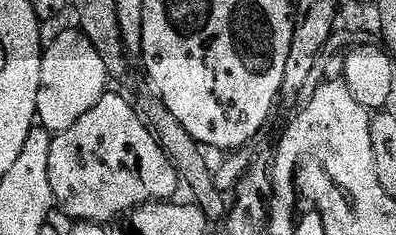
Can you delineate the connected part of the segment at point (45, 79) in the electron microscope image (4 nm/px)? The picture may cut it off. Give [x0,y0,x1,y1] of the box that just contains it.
[36,27,110,135]

